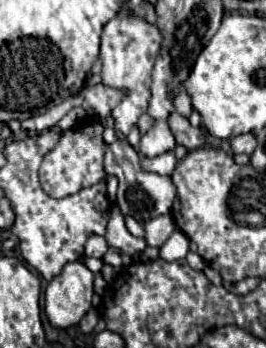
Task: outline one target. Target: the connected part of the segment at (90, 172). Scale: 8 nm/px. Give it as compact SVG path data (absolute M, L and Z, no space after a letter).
M80 125L76 129L70 129L62 135L56 149L52 149L42 165L40 165L40 185L50 197L68 197L78 193L82 187L90 187L102 179L106 179L104 167L104 141L102 141L102 125Z

